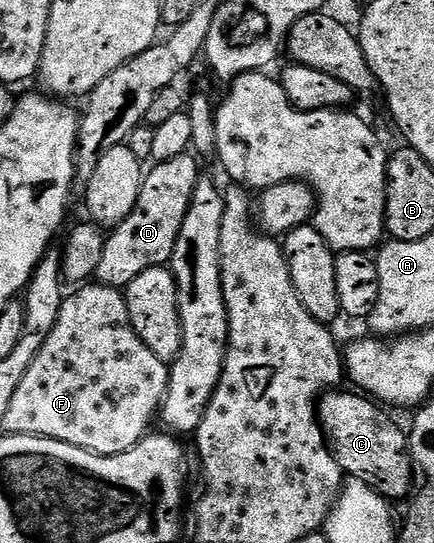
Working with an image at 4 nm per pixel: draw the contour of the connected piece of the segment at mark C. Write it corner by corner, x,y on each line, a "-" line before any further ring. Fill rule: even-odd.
352,390
342,391
323,393
316,406
316,415
330,453
347,477
372,486
372,490
391,502
405,501
416,488
416,469
414,459
410,457
407,431
369,397

